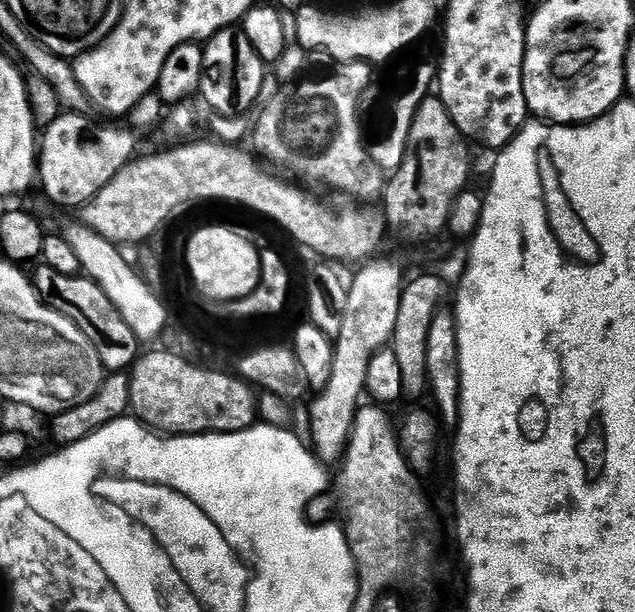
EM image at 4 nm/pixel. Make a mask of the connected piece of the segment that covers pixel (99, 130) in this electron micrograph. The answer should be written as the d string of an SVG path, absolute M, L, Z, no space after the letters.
M78 110L62 112L43 131L38 150L38 182L60 206L83 207L133 159L136 138L124 126L96 122Z

